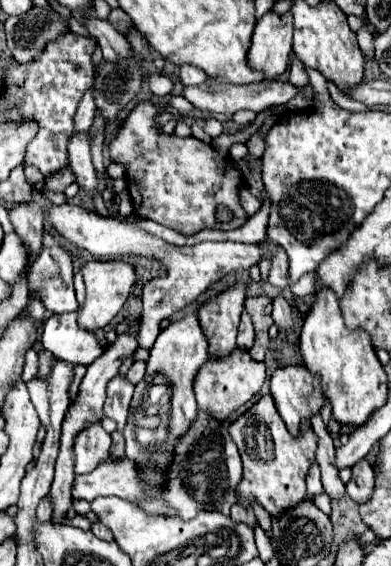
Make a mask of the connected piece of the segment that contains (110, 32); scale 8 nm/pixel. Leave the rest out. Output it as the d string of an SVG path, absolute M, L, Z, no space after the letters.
M86 18L86 28L90 34L98 38L98 46L106 62L118 62L118 58L130 58L130 44L118 30L114 30L112 24L108 24L106 20Z

